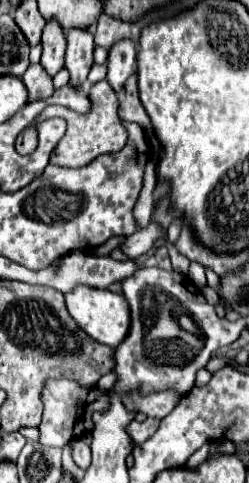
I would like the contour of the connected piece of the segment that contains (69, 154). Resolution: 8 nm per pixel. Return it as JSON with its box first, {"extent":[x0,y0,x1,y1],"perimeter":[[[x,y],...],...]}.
{"extent":[36,81,128,167],"perimeter":[[[108,81],[94,83],[90,87],[88,97],[92,99],[92,107],[90,107],[88,113],[78,113],[78,111],[66,109],[66,107],[60,107],[60,105],[52,105],[52,107],[46,107],[42,111],[42,115],[36,118],[37,122],[50,119],[50,117],[60,117],[60,119],[66,121],[66,133],[64,133],[64,137],[60,139],[60,143],[56,145],[56,149],[50,155],[50,163],[52,165],[84,167],[92,159],[96,159],[98,155],[116,153],[116,151],[120,151],[126,145],[128,135],[126,135],[126,129],[120,123],[120,117],[118,117],[118,97],[112,91],[110,83]]]}

